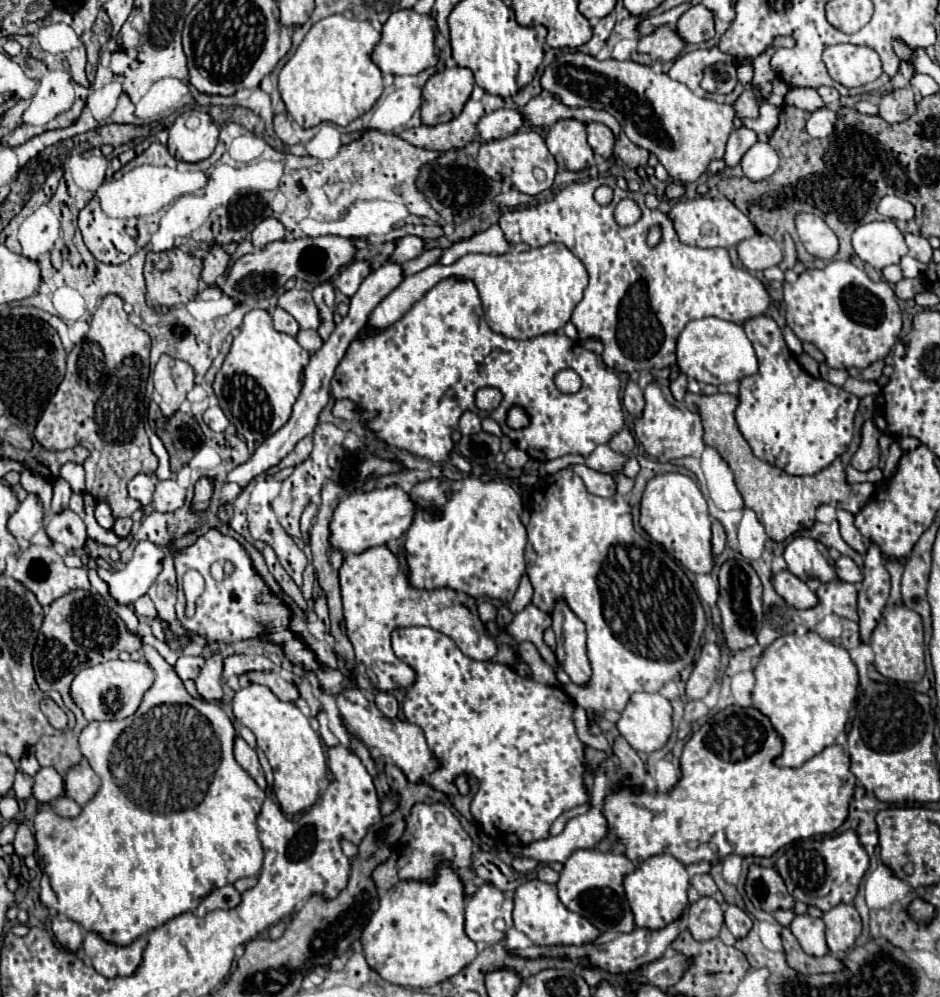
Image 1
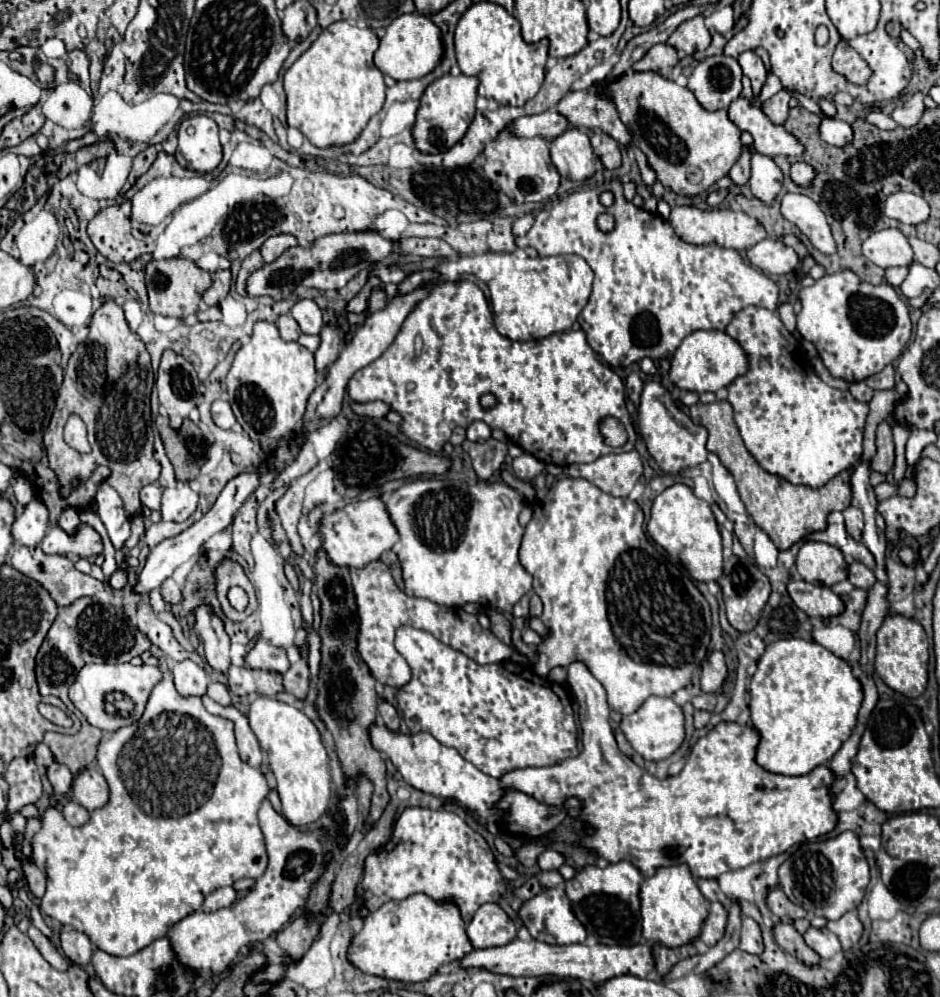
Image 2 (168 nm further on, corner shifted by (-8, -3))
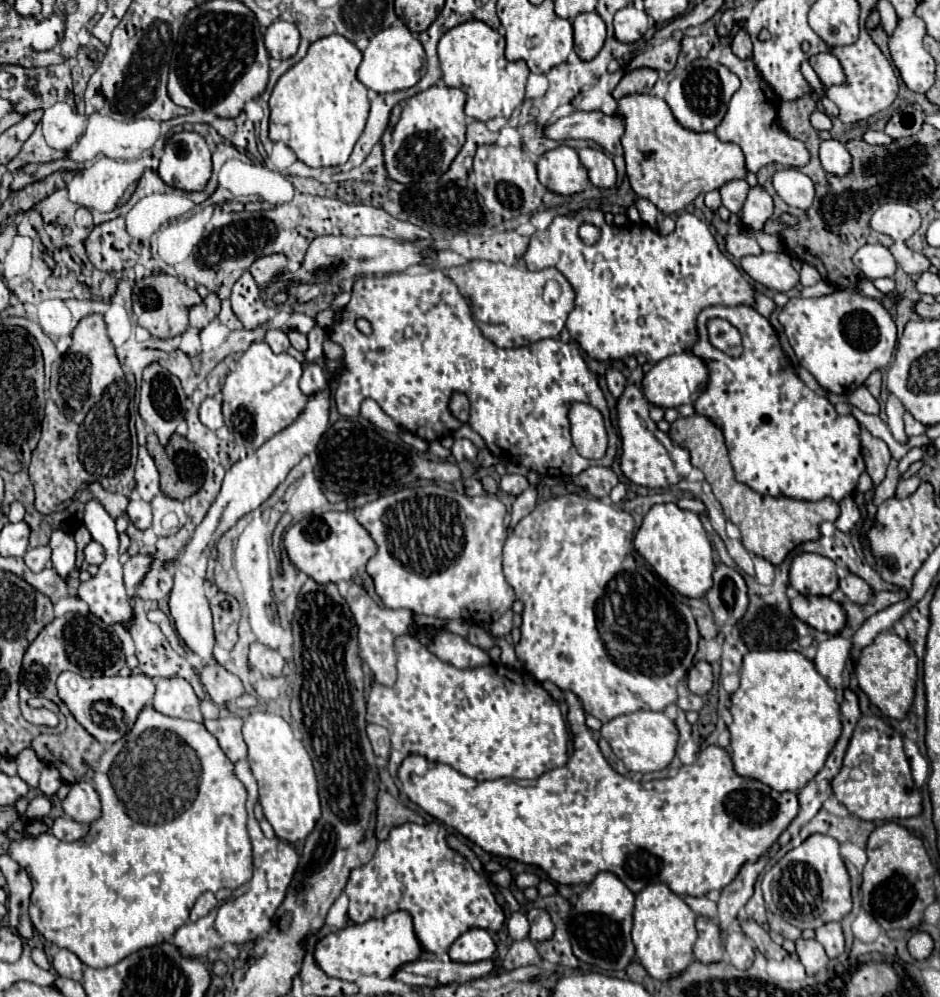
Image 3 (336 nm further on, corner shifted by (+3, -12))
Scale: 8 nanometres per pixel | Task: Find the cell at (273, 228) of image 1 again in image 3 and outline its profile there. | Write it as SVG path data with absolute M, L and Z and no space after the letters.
M273 253L273 255L265 255L259 257L253 265L251 265L251 275L255 277L257 285L267 287L271 283L273 277L277 277L283 269L287 267L287 257L283 253Z

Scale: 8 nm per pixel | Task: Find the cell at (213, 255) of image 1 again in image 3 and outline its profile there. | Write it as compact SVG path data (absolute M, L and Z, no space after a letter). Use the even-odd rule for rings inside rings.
M209 293L199 307L191 309L189 325L195 327L195 329L203 329L213 317L217 317L219 309L221 309L221 299L215 293ZM195 311L197 311L197 315L195 315Z

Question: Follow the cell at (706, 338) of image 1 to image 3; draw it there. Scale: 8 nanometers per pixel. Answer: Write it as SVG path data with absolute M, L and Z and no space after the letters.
M683 351L677 355L669 355L659 361L643 379L643 393L649 403L659 407L679 407L683 403L695 403L703 389L707 389L709 381L709 367L707 361L697 357L693 351Z

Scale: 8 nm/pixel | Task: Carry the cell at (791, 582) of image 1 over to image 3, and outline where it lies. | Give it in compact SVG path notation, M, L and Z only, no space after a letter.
M797 595L791 599L791 611L809 627L825 633L839 633L845 625L845 609L829 597Z

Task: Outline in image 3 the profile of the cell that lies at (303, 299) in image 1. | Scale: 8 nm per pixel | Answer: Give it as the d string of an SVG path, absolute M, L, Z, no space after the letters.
M291 329L291 331L287 333L287 337L289 337L289 341L291 341L291 345L293 345L295 349L299 349L299 351L305 351L305 349L307 349L307 335L299 333L297 329Z

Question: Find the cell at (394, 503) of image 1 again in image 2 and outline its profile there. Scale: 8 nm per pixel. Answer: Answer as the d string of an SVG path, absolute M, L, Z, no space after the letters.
M370 498L364 502L350 502L340 510L324 514L320 520L320 540L332 564L346 568L364 568L366 564L378 560L382 552L390 550L400 540L400 536L390 522L384 502L380 498Z

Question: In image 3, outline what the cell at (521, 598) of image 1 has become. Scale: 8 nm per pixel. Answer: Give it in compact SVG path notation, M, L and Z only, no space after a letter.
M509 609L507 613L503 613L493 625L491 625L491 635L497 635L497 637L507 637L513 629L513 611Z

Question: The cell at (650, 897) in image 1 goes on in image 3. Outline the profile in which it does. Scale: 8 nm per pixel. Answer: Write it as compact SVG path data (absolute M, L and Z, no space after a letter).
M651 883L635 895L633 913L635 957L641 961L641 965L653 979L661 981L671 979L693 961L693 943L697 939L695 919L697 915L691 911L691 907L665 883Z

